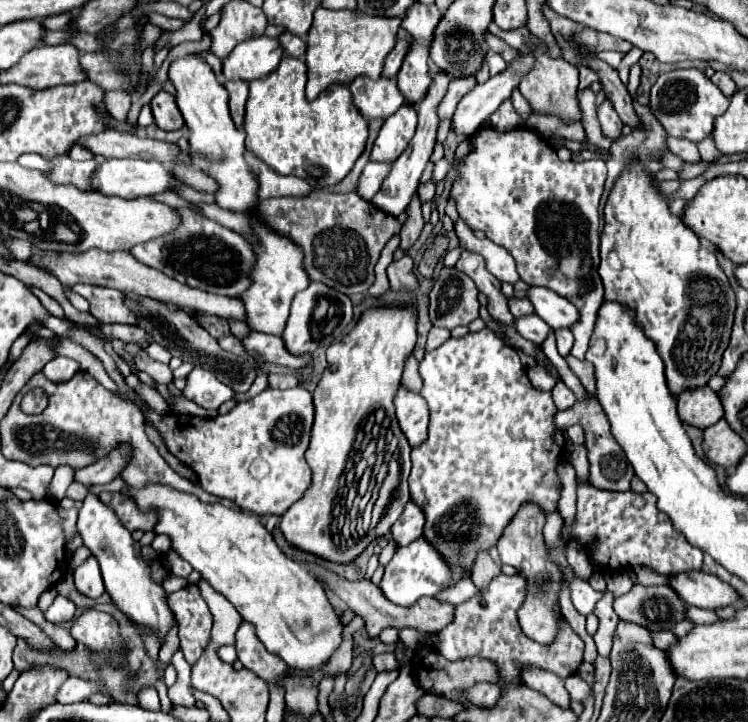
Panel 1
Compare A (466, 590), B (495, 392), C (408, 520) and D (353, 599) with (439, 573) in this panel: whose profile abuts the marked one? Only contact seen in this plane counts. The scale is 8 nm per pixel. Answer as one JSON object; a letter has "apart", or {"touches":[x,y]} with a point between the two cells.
{"A":{"touches":[450,585]},"B":{"touches":[442,557]},"C":{"touches":[409,543]},"D":{"touches":[401,605]}}

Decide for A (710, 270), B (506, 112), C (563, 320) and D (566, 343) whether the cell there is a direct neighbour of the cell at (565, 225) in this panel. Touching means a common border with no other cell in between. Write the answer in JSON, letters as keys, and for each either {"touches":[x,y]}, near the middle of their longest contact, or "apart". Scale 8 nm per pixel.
{"A":{"touches":[598,267]},"B":{"touches":[504,131]},"C":{"touches":[563,297]},"D":{"touches":[573,342]}}

